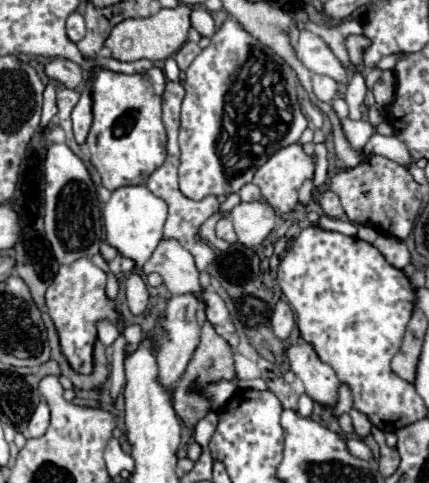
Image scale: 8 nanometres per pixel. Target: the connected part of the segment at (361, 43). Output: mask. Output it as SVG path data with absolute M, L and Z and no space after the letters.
M349 36L347 40L345 40L345 46L347 46L347 52L349 52L349 58L351 58L351 62L359 68L359 70L363 70L363 50L369 46L369 40L365 38L365 36Z

